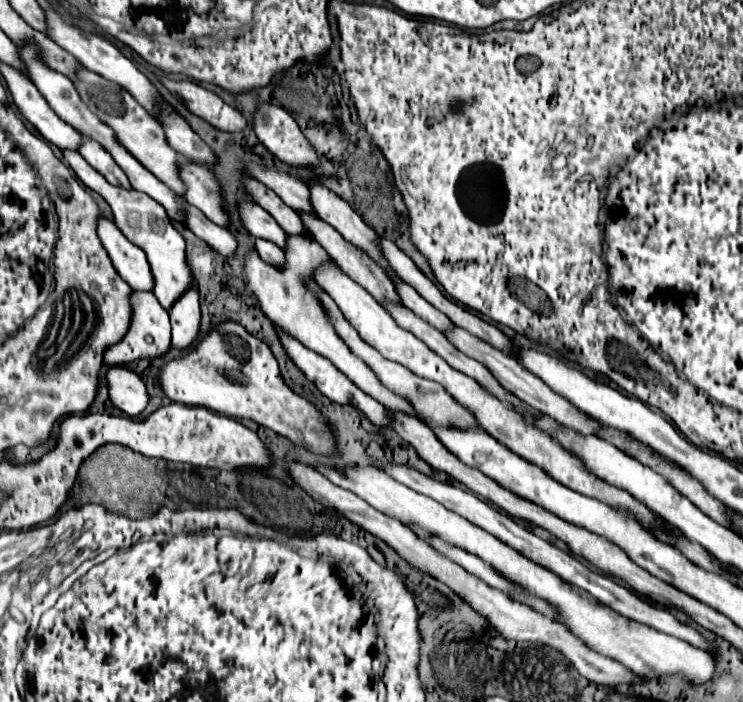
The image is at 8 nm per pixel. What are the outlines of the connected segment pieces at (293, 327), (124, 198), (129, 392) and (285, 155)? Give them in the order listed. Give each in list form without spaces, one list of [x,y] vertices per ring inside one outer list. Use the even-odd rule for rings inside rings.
[[[290,235],[288,237],[288,251],[286,251],[286,263],[288,263],[286,269],[270,267],[268,263],[264,263],[260,259],[260,255],[256,251],[252,251],[246,257],[244,271],[248,277],[248,287],[258,297],[260,307],[266,313],[266,317],[280,331],[288,333],[290,337],[300,341],[310,351],[330,359],[356,387],[364,389],[364,393],[368,393],[376,401],[380,401],[384,407],[388,407],[392,411],[400,409],[400,413],[410,413],[410,417],[414,417],[416,409],[412,409],[412,405],[408,405],[408,401],[404,401],[404,397],[396,397],[396,393],[390,393],[388,387],[380,385],[380,379],[372,373],[372,369],[368,369],[364,365],[364,361],[358,361],[358,357],[334,333],[334,325],[328,319],[328,311],[324,309],[324,303],[320,301],[318,295],[314,295],[308,289],[308,281],[314,281],[312,265],[320,265],[320,261],[324,261],[324,257],[328,257],[328,253],[324,253],[324,247],[320,243],[316,243],[314,239],[302,237],[302,235]]]
[[[64,151],[64,157],[70,163],[70,167],[74,169],[74,173],[78,175],[78,179],[108,201],[108,205],[112,207],[112,213],[114,213],[114,221],[120,227],[120,231],[126,235],[126,239],[132,241],[134,245],[138,245],[146,253],[148,263],[152,267],[152,275],[154,275],[154,295],[160,301],[160,305],[168,311],[172,307],[172,303],[176,303],[176,297],[184,295],[188,289],[196,287],[196,281],[186,263],[184,239],[174,229],[174,225],[168,219],[162,205],[158,205],[154,199],[150,199],[148,195],[144,195],[140,191],[134,191],[134,189],[128,191],[122,187],[110,185],[104,177],[100,177],[100,173],[96,173],[96,169],[92,169],[88,165],[88,161],[84,161],[84,157],[80,157],[80,153]]]
[[[112,367],[106,373],[112,403],[128,417],[138,417],[148,407],[148,391],[144,381],[126,367]]]
[[[268,103],[258,105],[254,113],[254,133],[258,141],[282,163],[300,169],[316,169],[318,155],[310,141],[302,135],[298,123],[282,107]]]

